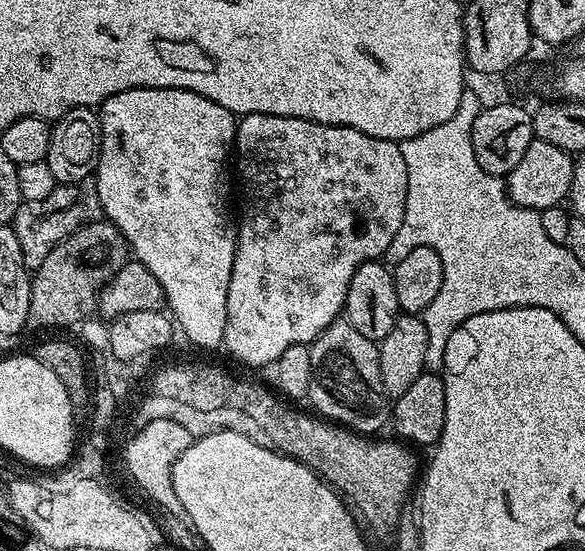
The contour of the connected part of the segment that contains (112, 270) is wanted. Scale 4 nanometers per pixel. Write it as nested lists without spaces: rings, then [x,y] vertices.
[[[93,220],[57,243],[47,260],[32,275],[30,310],[32,321],[41,326],[72,326],[86,320],[106,282],[130,261],[131,251],[120,230],[108,220]]]

